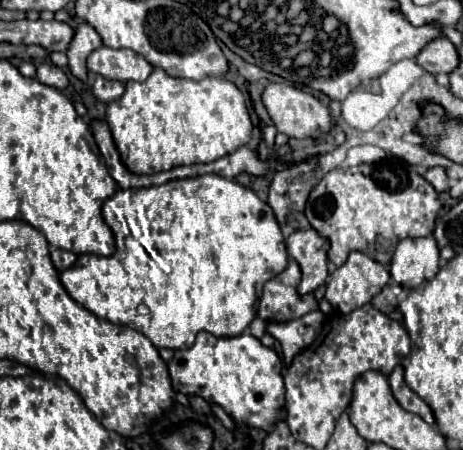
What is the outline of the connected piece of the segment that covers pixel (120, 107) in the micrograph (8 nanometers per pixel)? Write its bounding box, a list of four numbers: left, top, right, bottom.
[105,68,253,174]

